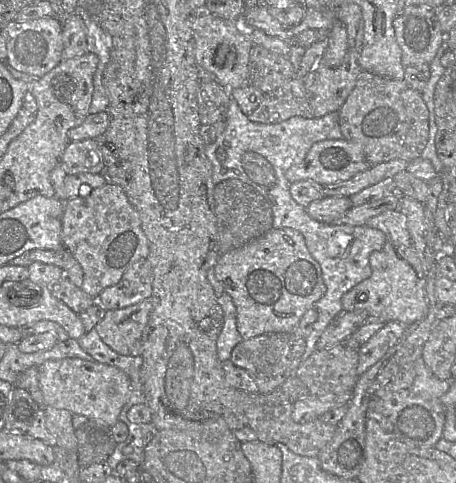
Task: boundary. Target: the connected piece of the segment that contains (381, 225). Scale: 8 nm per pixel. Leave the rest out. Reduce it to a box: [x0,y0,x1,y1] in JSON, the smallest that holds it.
[342,210,427,326]

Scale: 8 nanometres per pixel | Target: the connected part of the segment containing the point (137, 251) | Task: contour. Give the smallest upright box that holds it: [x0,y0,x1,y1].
[61,182,149,301]

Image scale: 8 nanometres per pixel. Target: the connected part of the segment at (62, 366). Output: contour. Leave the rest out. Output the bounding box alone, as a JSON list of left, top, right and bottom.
[39,358,132,427]

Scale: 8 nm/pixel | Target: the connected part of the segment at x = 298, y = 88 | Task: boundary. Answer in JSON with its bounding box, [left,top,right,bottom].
[249,77,314,123]

